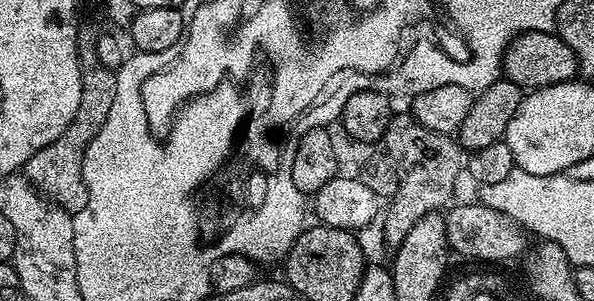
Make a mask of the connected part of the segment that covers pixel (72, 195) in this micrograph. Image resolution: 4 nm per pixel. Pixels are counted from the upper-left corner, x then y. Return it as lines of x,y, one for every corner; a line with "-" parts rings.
81,32
77,36
76,54
80,60
82,75
82,99
78,103
76,119
52,143
46,143
46,147
36,149
22,170
23,176
28,178
28,182
36,190
67,211
80,209
86,203
83,188
84,156
94,135
98,135
102,123
106,123
106,115
110,115
110,106
114,103
116,90
116,73
106,68
98,59
93,34

